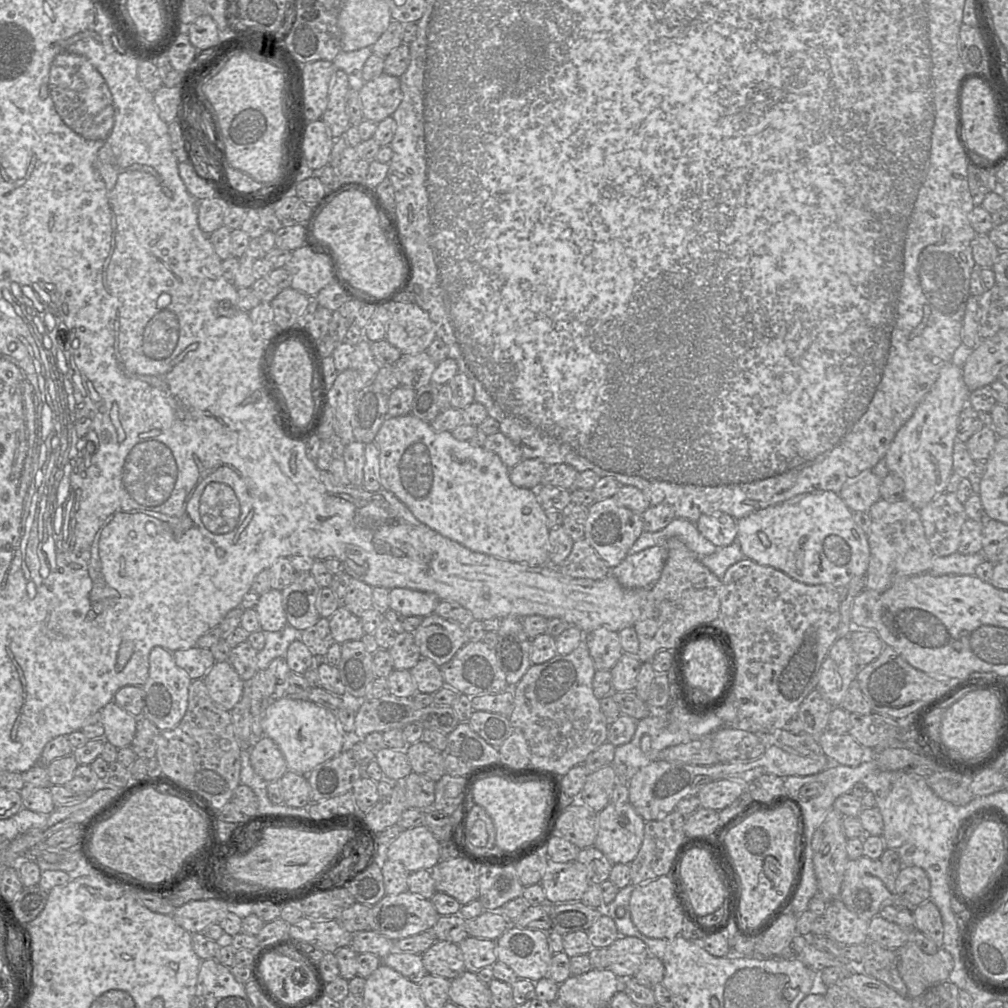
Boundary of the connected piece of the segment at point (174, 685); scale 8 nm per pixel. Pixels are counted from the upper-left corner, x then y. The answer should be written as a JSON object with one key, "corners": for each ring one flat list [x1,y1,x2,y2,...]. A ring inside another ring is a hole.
{"corners":[[162,647,152,648,148,660,149,675,142,686,144,707,141,717,151,721,160,731,170,731,180,723,186,713,192,679,175,664,173,654]]}

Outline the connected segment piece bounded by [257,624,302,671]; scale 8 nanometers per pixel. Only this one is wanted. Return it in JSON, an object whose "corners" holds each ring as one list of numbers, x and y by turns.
{"corners":[[286,625,276,632,264,632,265,645,257,654,258,670,264,671,276,658,285,658,289,645,295,640,300,641,302,631]]}

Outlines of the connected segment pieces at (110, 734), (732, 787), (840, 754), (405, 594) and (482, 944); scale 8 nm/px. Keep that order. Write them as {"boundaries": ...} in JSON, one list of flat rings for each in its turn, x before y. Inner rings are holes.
{"boundaries":[[[112,701,99,711,103,718,104,740,118,749,131,746,138,718]],[[720,779,704,785,697,797,700,807,721,811,731,805,745,790,746,785,739,780]],[[827,729,818,738,818,743,831,763,856,767,867,757,867,750,849,733,835,734]],[[393,588,389,592,390,609,404,617,426,617,434,613,441,600,431,592]],[[467,936,459,943,466,971,477,973,486,966,493,966,498,961,496,941]]]}

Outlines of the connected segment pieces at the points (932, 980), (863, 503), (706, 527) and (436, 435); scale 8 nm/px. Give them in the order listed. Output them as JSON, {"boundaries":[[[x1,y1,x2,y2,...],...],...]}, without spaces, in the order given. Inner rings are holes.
{"boundaries":[[[910,939,898,949,898,971,911,999,947,981,953,965,951,954,942,948,934,954,927,954]],[[868,469,848,480,838,494,852,512,868,512,881,498,881,482,882,479,872,469]],[[726,513,702,515,693,522,698,531,717,548,736,541,736,519]],[[411,413,396,417,386,417,373,442,379,450,378,477,382,489,389,491,401,501,419,522,474,552,492,555,509,562,519,562,530,566,545,566,548,563,548,536,550,530,547,527,545,511,536,497,536,491,513,485,509,479,510,469,501,461,497,454,486,450,484,447,473,446,469,441,457,440,451,432,437,432,432,429,430,423,422,421]]]}

